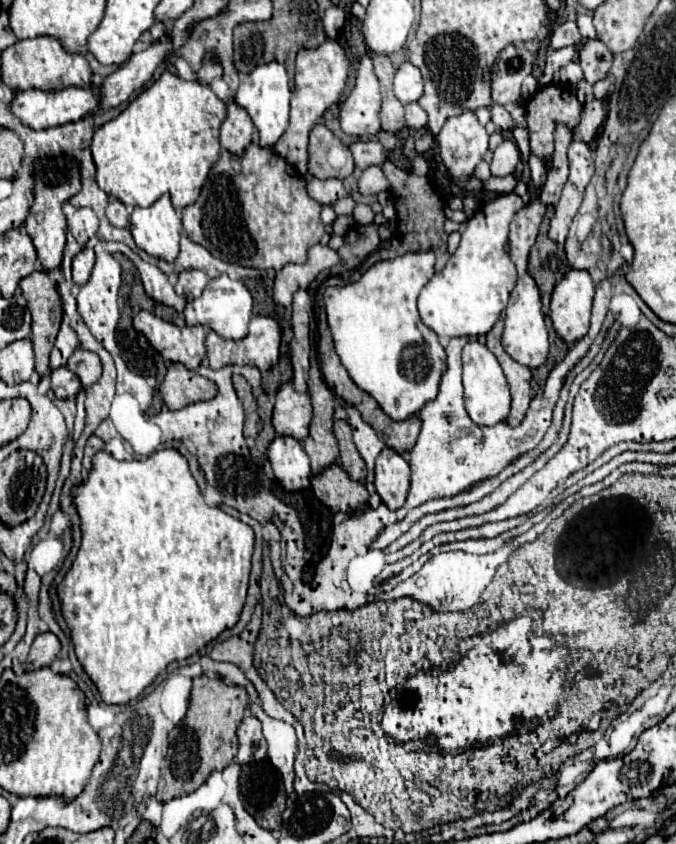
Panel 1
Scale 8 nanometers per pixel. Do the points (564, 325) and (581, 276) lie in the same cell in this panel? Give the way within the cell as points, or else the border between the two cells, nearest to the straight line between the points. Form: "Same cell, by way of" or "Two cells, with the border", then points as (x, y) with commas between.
Same cell, by way of (581, 299)

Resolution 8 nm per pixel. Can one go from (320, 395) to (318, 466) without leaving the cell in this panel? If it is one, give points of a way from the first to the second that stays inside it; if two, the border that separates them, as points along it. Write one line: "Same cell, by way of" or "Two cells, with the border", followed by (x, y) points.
Same cell, by way of (321, 431)

